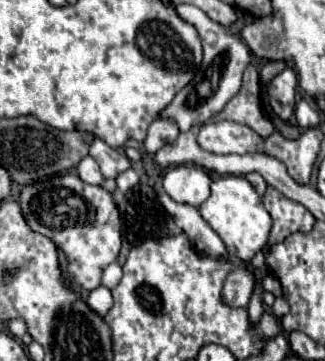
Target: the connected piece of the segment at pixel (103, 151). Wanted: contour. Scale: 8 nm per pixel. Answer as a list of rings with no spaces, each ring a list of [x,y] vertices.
[[[101,138],[93,140],[93,144],[89,146],[89,156],[93,156],[97,160],[97,164],[101,168],[101,174],[105,178],[117,178],[117,174],[131,168],[129,158],[123,152],[107,146]]]

